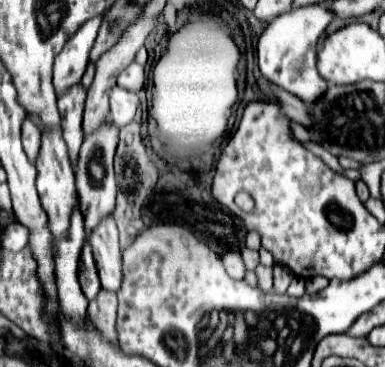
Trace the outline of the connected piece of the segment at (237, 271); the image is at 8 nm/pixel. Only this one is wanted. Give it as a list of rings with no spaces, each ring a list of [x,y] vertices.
[[[228,251],[222,257],[222,261],[224,261],[224,267],[226,267],[228,275],[232,275],[234,279],[244,279],[246,271],[244,271],[244,263],[242,263],[242,257],[240,257],[238,251]]]

